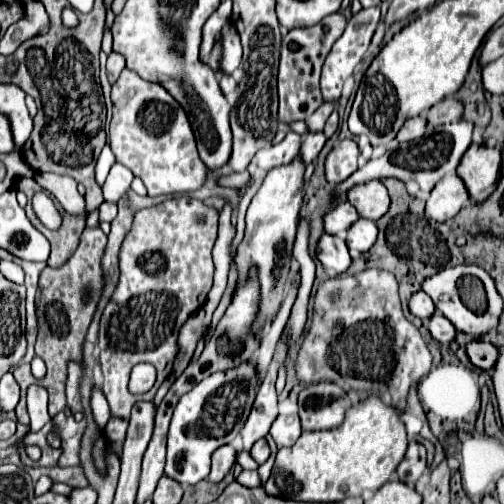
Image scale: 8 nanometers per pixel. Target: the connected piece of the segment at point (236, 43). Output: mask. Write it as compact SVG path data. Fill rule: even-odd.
M228 23L218 35L218 41L222 45L222 59L220 59L220 69L218 73L230 75L240 63L242 63L242 45L236 29Z

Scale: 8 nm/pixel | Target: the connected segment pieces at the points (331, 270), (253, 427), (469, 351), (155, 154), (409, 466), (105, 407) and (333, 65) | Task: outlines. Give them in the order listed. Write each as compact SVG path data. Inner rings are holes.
M324 233L318 239L316 245L316 257L320 259L320 263L324 265L324 271L330 277L336 277L340 273L344 273L350 265L350 255L348 255L348 247L344 243L344 239L336 237L336 235L328 235Z
M286 329L282 331L278 343L276 343L276 351L274 351L274 357L270 361L270 367L266 371L266 377L264 377L264 383L262 387L258 389L256 393L256 401L254 401L254 407L246 419L246 425L242 429L242 441L244 441L244 449L248 451L252 443L256 443L258 439L266 437L268 435L268 429L272 425L272 421L276 419L278 415L278 401L276 401L276 391L274 391L274 381L276 381L276 375L278 375L278 369L286 357L286 349L288 349L288 333Z
M474 339L466 343L466 355L472 361L472 365L476 365L478 369L492 369L498 357L498 349L492 343Z
M124 69L112 85L112 105L108 145L116 161L142 179L150 197L190 193L202 187L206 165L198 157L192 127L184 109L162 85L148 83L134 71Z
M410 441L408 451L406 451L406 455L396 471L398 479L404 481L406 485L414 487L416 481L420 479L420 475L424 473L424 469L426 469L426 449L424 449L424 445Z
M97 385L93 387L90 404L94 421L103 429L109 421L111 414L108 402Z
M368 7L362 9L358 15L354 15L342 37L334 43L332 51L328 53L328 59L322 67L322 95L324 101L338 101L342 83L346 77L352 75L354 67L362 61L370 39L376 31L376 25L380 21L380 7Z

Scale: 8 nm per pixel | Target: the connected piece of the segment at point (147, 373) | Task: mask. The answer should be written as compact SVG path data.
M138 363L132 367L128 389L130 393L144 393L150 391L156 381L156 369L150 363Z

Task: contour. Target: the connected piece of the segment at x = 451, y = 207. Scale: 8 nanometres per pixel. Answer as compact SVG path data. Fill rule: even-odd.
M458 175L442 177L426 203L426 217L434 221L452 219L468 203L468 191Z

